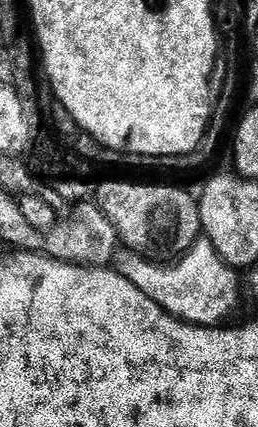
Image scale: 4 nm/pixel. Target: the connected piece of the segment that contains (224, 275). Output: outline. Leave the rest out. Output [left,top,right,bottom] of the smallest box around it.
[120,242,242,328]

